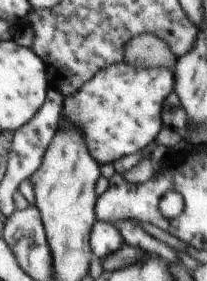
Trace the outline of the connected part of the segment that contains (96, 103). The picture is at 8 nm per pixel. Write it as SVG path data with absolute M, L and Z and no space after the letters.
M125 61L110 65L101 69L92 79L89 79L80 89L70 96L64 98L62 105L60 124L72 125L76 127L84 141L88 153L99 166L111 164L118 159L133 154L144 149L152 141L156 141L156 137L162 128L162 105L164 99L172 93L174 89L174 72L163 67L158 69L138 69L130 67Z

